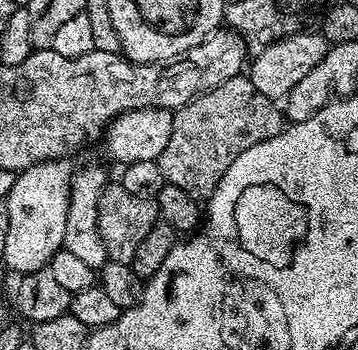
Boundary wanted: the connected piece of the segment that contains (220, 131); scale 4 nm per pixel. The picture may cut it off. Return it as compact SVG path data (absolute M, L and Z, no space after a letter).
M249 75L230 78L172 112L170 142L158 153L162 178L196 200L207 201L238 154L280 133L285 124L281 107L262 94Z

